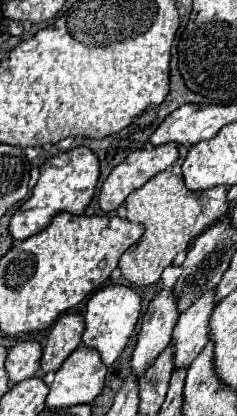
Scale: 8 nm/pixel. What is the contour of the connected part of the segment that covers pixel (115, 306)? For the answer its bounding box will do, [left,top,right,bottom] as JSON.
[83,284,141,366]

